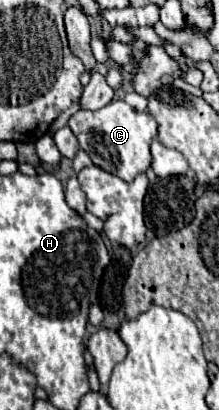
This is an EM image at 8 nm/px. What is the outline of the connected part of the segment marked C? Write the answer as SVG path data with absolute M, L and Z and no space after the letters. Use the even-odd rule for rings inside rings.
M122 99L108 103L98 111L80 109L68 119L68 127L94 165L116 173L124 181L132 181L138 173L150 167L150 141L156 137L156 121L150 113L140 113Z

